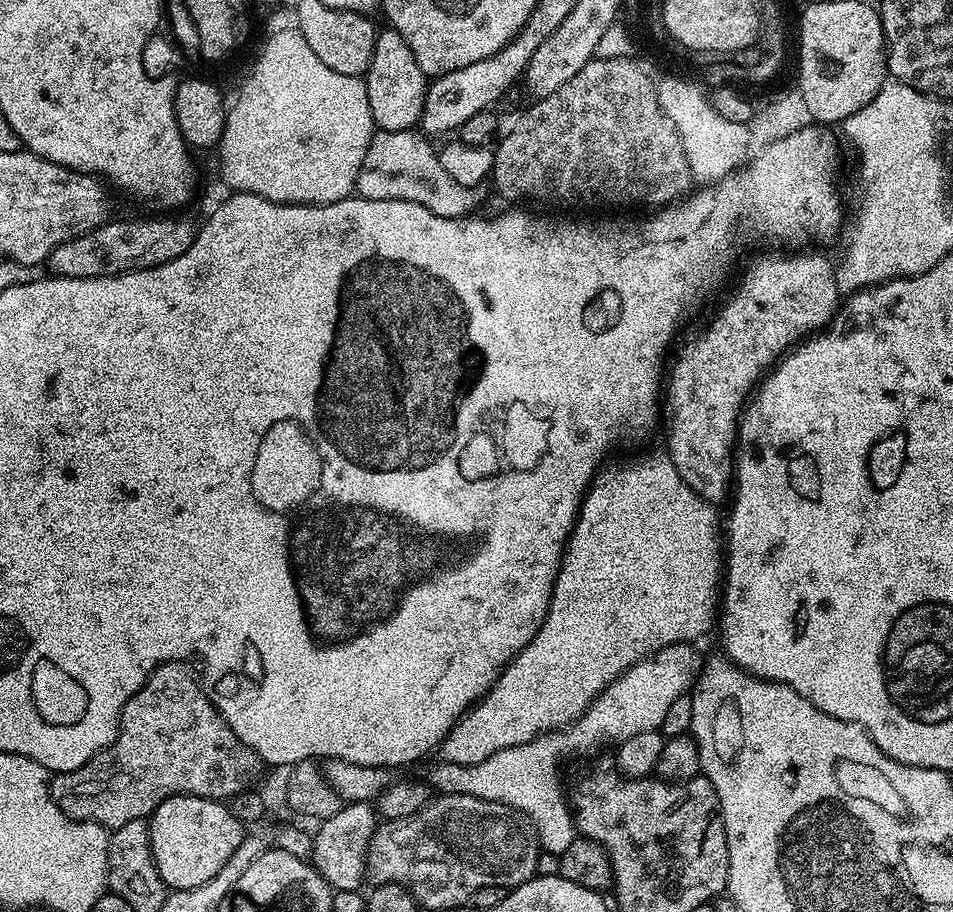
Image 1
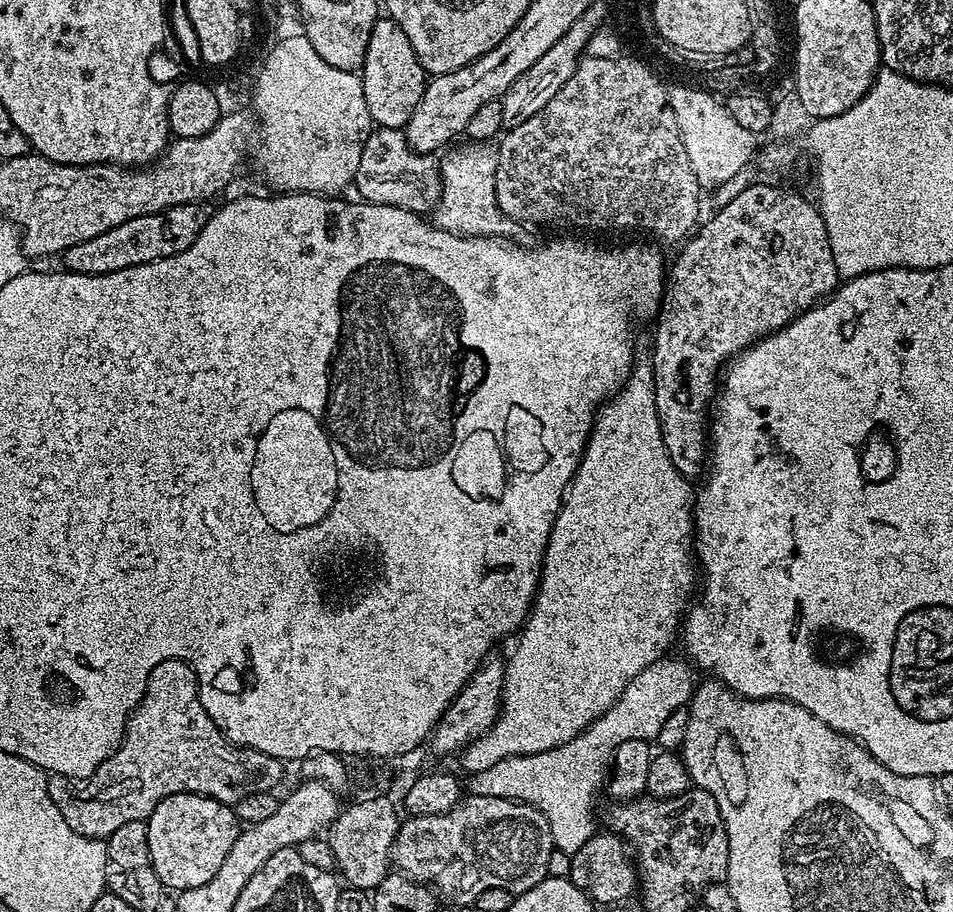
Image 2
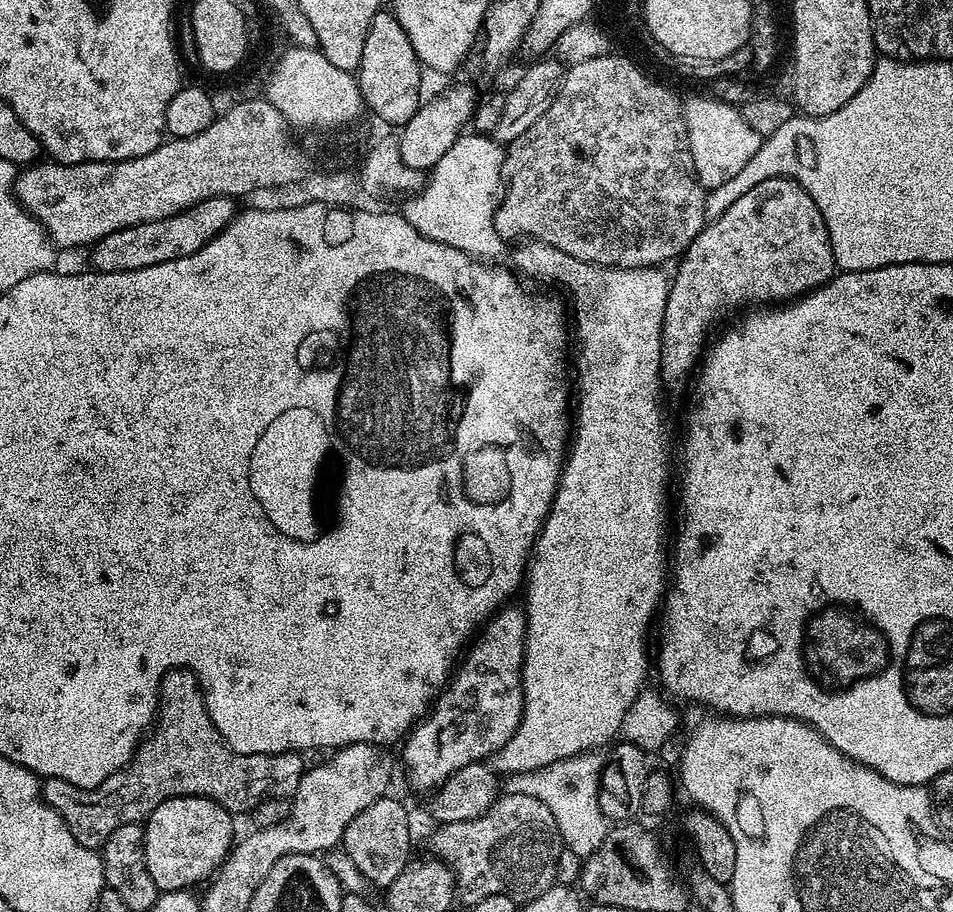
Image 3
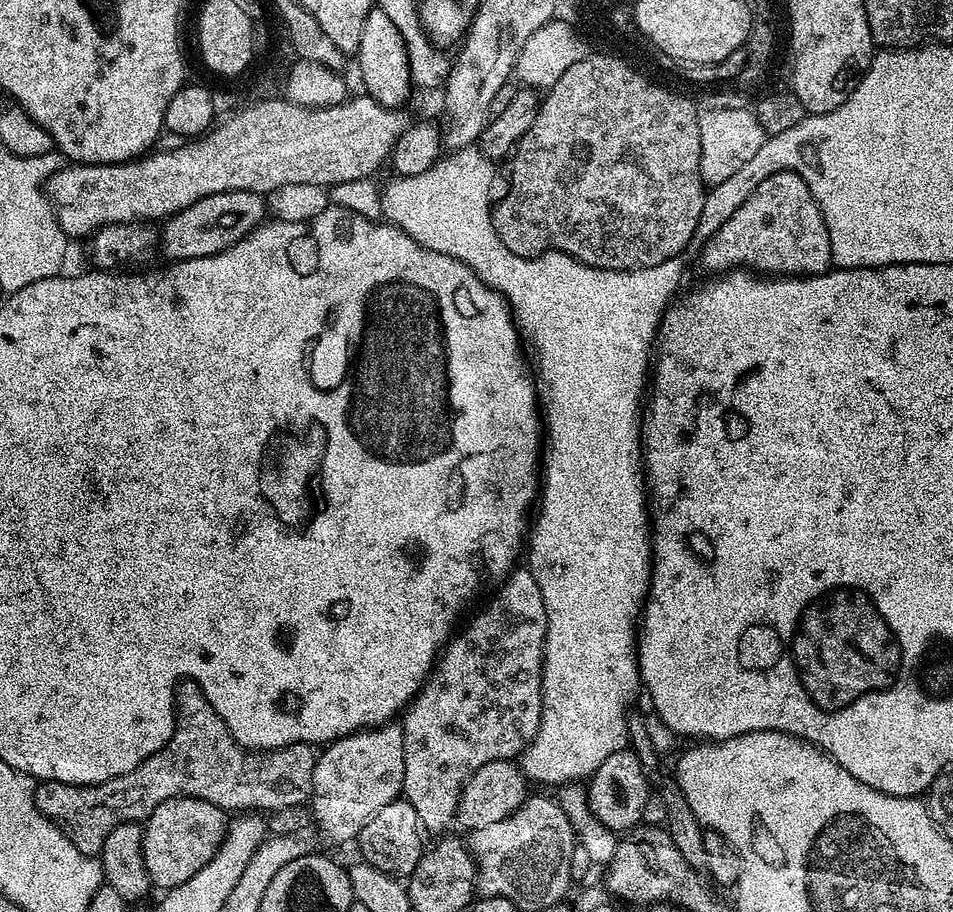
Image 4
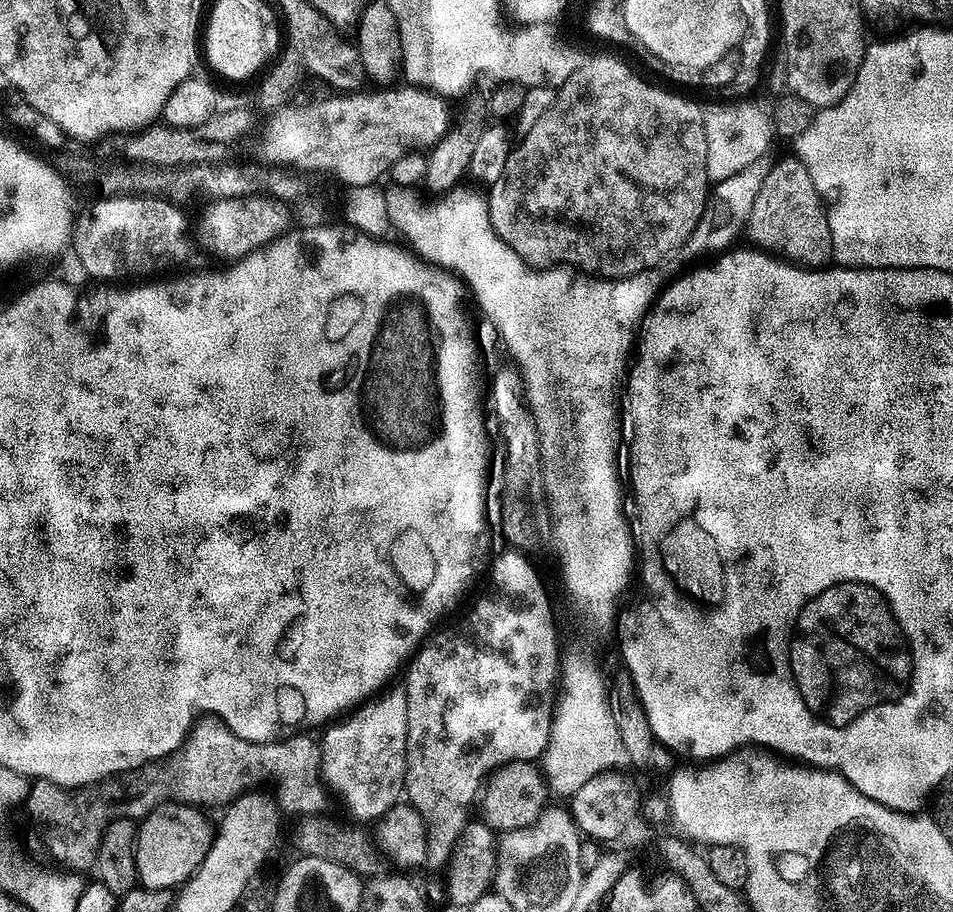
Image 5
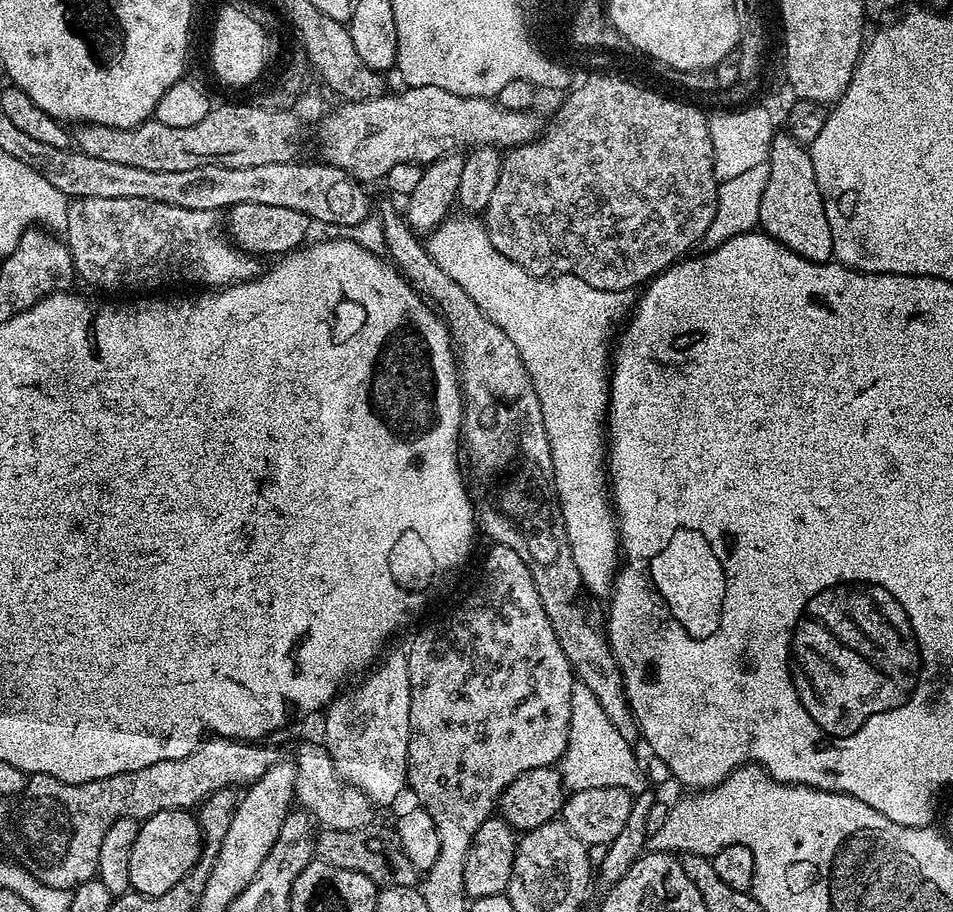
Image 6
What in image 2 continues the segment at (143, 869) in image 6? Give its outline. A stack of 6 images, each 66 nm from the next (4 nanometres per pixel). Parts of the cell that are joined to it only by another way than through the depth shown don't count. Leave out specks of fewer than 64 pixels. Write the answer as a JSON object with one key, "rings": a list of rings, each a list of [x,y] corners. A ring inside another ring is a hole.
{"rings":[[[170,794],[170,798],[162,798],[146,823],[154,874],[158,874],[165,889],[176,888],[177,893],[206,886],[206,882],[222,870],[226,854],[230,854],[242,831],[241,820],[233,805],[198,794]]]}

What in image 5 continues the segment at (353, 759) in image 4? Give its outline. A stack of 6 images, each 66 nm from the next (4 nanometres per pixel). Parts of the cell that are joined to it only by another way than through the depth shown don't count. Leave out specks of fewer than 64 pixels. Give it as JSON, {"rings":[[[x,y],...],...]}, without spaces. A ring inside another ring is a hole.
{"rings":[[[372,699],[325,732],[328,733],[322,736],[320,745],[320,770],[325,785],[331,791],[333,788],[336,792],[352,792],[354,819],[379,821],[405,791],[406,708],[380,708]]]}

